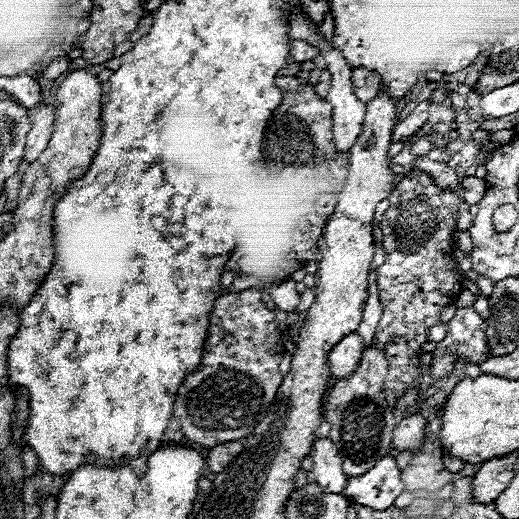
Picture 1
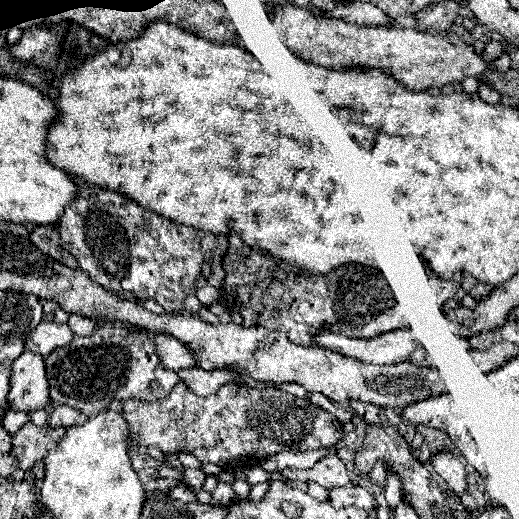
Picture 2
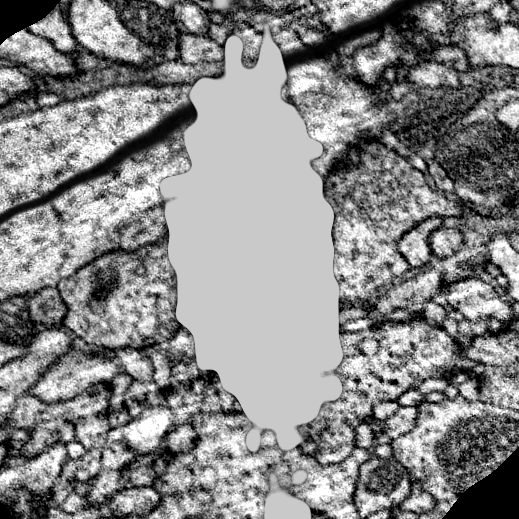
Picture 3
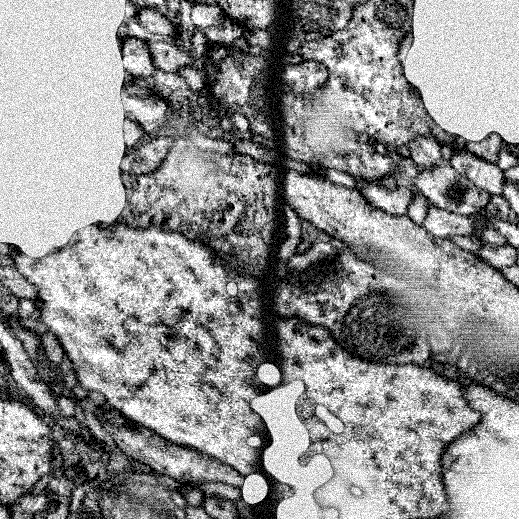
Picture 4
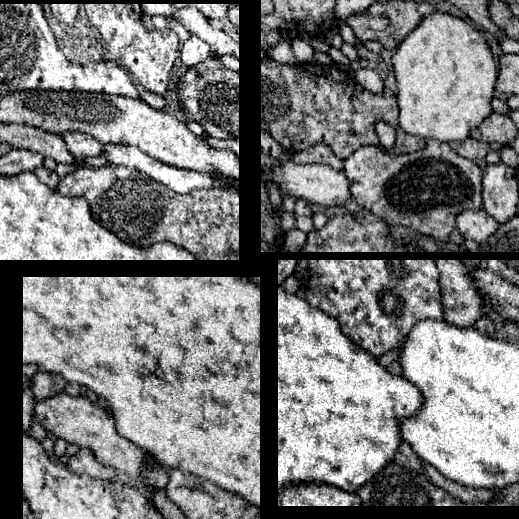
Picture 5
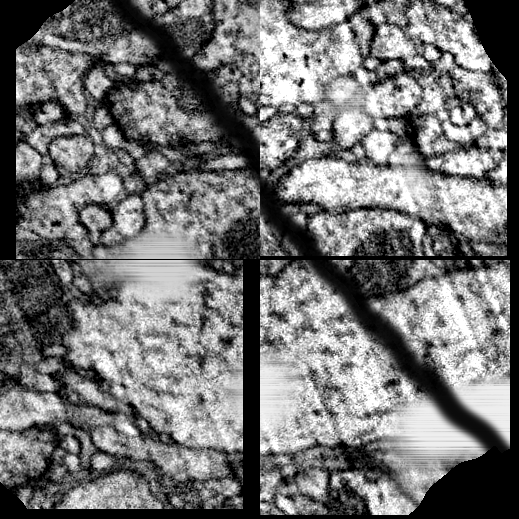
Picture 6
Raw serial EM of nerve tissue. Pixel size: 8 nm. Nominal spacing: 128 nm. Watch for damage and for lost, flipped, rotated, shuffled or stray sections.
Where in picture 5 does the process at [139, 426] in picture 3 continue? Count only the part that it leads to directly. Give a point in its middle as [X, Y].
[319, 184]

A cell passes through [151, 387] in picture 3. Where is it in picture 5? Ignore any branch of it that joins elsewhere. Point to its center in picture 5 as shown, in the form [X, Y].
[475, 225]

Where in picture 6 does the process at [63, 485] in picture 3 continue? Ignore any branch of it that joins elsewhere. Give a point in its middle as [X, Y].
[434, 25]

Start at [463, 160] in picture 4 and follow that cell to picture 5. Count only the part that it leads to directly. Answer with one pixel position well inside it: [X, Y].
[501, 199]

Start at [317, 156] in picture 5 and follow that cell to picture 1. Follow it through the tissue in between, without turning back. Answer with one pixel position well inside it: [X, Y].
[371, 315]

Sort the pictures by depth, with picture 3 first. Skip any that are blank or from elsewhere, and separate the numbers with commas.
3, 6, 4, 1, 2, 5

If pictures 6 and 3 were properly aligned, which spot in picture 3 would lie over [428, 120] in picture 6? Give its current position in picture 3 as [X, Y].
[86, 432]

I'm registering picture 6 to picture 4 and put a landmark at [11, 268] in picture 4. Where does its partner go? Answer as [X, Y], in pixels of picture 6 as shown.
[35, 368]

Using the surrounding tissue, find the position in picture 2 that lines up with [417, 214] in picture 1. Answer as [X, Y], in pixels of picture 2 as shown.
[295, 425]

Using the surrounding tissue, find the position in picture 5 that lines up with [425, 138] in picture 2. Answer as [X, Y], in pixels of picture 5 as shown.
[116, 352]

